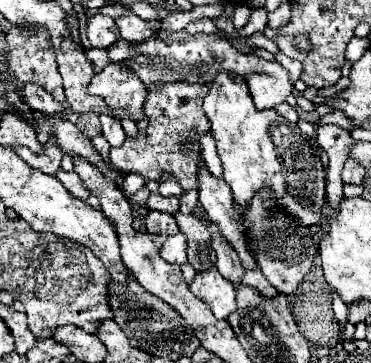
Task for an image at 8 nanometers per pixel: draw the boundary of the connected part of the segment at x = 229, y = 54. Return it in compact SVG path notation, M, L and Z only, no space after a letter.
M180 30L174 34L158 32L156 36L136 46L138 46L138 54L132 60L126 60L126 64L138 72L140 80L146 86L154 82L176 82L176 80L210 84L218 72L232 72L246 78L252 100L260 110L274 108L276 104L286 102L286 98L292 94L292 88L294 88L288 70L284 70L278 62L268 62L254 54L242 54L236 48L232 48L230 42L226 42L224 38L218 38L218 34L190 36L186 30Z

